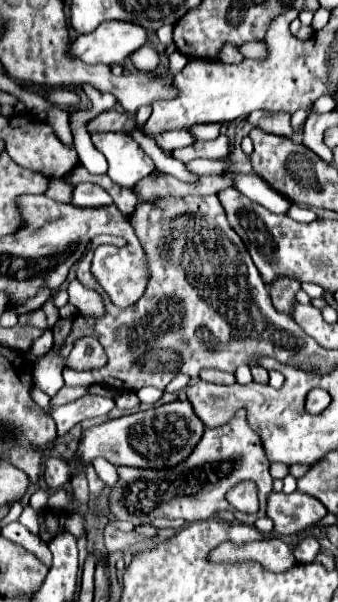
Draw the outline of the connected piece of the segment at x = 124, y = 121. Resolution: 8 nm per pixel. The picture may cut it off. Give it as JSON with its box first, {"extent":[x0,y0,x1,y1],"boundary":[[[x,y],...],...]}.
{"extent":[89,111,137,133],"boundary":[[[105,111],[89,123],[89,133],[95,133],[95,131],[131,131],[131,129],[137,129],[137,123],[131,117],[127,117],[125,113],[117,113],[117,111]]]}

